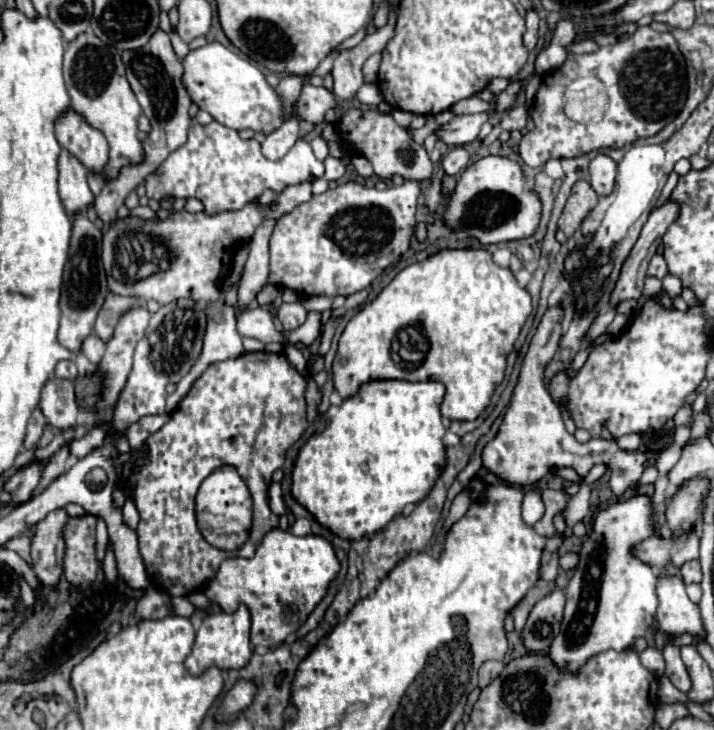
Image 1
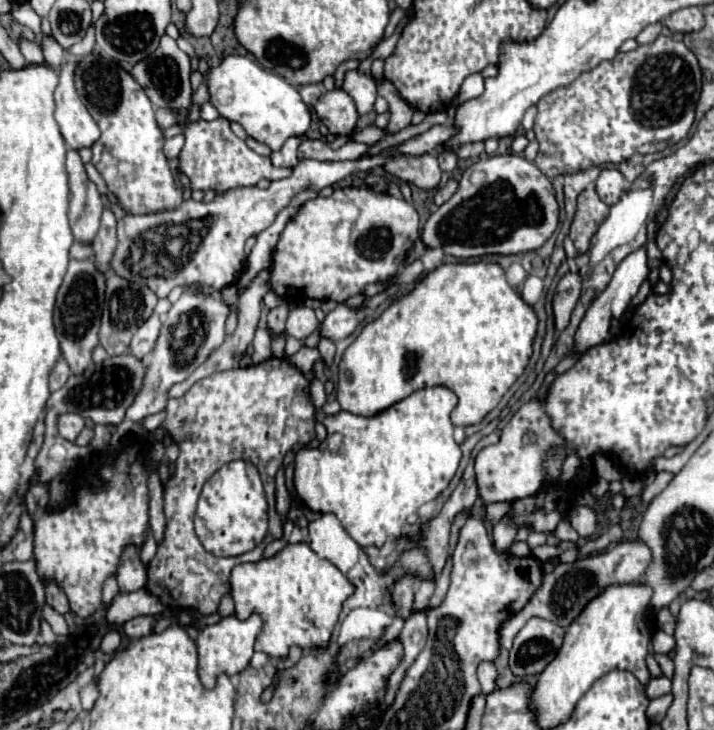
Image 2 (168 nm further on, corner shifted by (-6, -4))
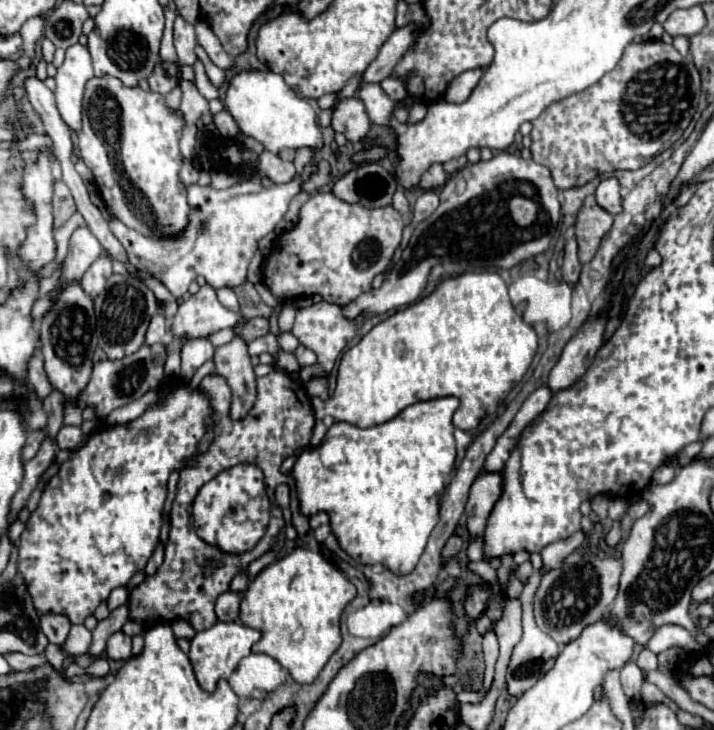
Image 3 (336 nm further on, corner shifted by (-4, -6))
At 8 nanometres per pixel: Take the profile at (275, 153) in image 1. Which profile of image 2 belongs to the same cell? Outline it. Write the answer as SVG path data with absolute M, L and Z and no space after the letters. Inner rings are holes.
M291 136L291 140L287 140L281 150L277 150L277 152L271 154L271 162L275 166L295 168L295 164L299 162L297 160L297 148L299 148L299 144L301 144L301 138L299 136Z

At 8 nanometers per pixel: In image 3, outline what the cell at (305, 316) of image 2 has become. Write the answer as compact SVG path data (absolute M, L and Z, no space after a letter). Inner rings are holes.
M325 300L317 302L317 304L309 306L309 308L301 308L301 310L297 310L295 326L293 326L291 332L295 334L295 338L299 340L299 344L311 348L311 350L317 354L317 364L299 370L301 380L307 382L307 380L313 378L313 376L329 374L331 368L333 368L333 364L335 364L335 360L337 360L337 356L339 356L341 350L347 346L347 342L359 332L359 328L361 328L361 324L365 322L365 318L367 318L367 316L361 314L361 316L349 320L349 318L343 316L343 306L333 306L333 304L325 302Z

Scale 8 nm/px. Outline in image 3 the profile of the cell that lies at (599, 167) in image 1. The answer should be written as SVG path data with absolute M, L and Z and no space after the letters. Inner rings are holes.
M605 178L601 180L599 188L595 190L595 198L597 198L597 204L607 210L609 214L619 214L623 208L621 208L621 194L619 194L619 180L617 178Z

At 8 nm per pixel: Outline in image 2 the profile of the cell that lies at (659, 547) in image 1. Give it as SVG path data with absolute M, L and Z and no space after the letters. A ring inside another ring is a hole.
M635 540L635 542L619 542L613 550L605 552L605 554L591 556L591 558L589 556L579 558L579 560L575 560L575 564L573 562L571 564L559 564L551 574L543 576L543 584L533 594L533 598L525 604L525 608L521 612L517 612L515 616L511 616L501 626L501 632L499 632L501 634L501 646L509 650L515 636L519 634L519 630L533 616L553 620L559 626L567 628L573 622L573 618L585 608L585 604L591 598L595 598L597 594L601 594L601 590L605 586L623 584L623 582L637 582L645 574L649 562L651 562L651 550L641 540Z

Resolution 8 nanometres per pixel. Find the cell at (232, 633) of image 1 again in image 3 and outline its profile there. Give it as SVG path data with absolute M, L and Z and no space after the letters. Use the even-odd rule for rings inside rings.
M217 622L211 628L197 632L191 640L191 650L187 656L193 664L193 672L195 672L199 686L207 692L213 692L217 688L217 682L221 678L229 678L231 672L237 668L239 660L251 654L251 646L259 638L261 638L259 630L243 626L241 622Z

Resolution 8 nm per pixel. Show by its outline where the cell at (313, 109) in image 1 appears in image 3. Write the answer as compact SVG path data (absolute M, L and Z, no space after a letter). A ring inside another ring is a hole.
M347 98L335 106L331 126L335 132L345 134L349 142L359 142L367 136L371 120L359 98Z

